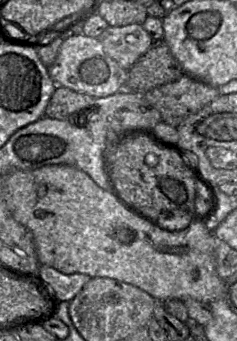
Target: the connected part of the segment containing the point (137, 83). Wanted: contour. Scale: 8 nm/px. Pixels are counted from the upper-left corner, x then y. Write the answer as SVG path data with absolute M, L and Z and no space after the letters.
M156 40L128 70L124 89L147 92L182 75L183 71L168 45L164 40Z

